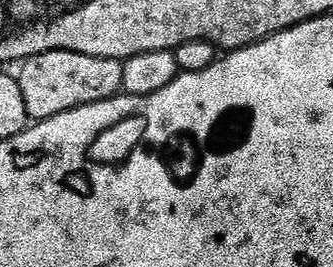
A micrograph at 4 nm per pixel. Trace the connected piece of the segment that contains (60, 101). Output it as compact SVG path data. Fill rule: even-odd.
M45 51L45 55L33 55L33 59L22 62L18 69L21 99L25 99L25 111L32 122L53 119L53 115L123 93L123 62L113 59L81 55L77 51Z

